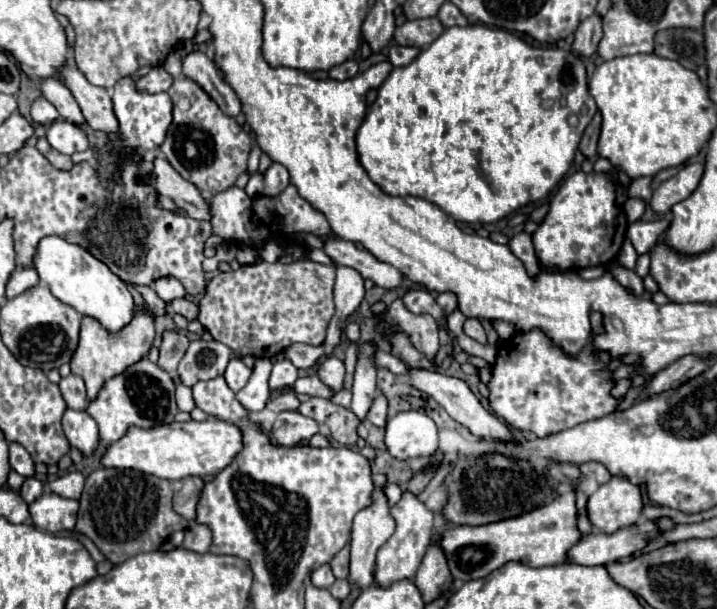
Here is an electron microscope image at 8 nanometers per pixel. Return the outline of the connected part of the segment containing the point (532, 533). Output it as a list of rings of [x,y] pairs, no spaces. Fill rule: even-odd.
[[[562,491],[548,505],[534,509],[532,513],[504,519],[482,527],[452,527],[448,525],[440,535],[440,549],[448,559],[448,567],[454,579],[470,581],[480,579],[496,571],[508,561],[520,561],[530,567],[548,567],[564,563],[568,549],[580,541],[580,531],[576,527],[576,491]]]

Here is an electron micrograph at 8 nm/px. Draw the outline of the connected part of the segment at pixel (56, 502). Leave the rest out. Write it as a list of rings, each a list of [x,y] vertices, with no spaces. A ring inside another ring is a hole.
[[[48,491],[30,505],[30,515],[34,525],[50,533],[62,529],[74,529],[76,513],[78,513],[78,501]]]

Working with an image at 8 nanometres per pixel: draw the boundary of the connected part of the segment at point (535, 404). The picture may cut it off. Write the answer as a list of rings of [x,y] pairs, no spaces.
[[[530,329],[528,333],[514,333],[514,337],[510,337],[508,341],[504,341],[498,347],[498,357],[492,369],[492,377],[488,381],[488,401],[492,411],[502,417],[508,425],[524,431],[524,433],[532,433],[536,437],[548,437],[554,433],[560,433],[564,429],[576,427],[584,421],[592,421],[592,419],[600,419],[612,411],[616,411],[620,399],[612,397],[612,387],[616,385],[616,381],[612,379],[612,371],[610,371],[610,353],[608,351],[594,351],[592,345],[592,337],[590,343],[578,353],[578,355],[568,355],[564,353],[562,347],[558,347],[542,329]]]

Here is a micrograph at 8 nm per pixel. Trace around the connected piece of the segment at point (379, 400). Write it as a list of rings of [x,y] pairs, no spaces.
[[[378,395],[372,403],[372,409],[368,411],[368,421],[376,427],[386,427],[386,411],[388,411],[388,401],[384,401],[384,395]]]

